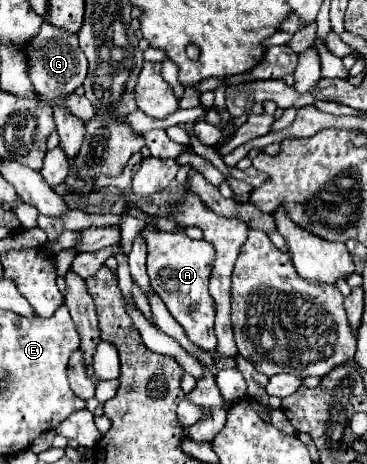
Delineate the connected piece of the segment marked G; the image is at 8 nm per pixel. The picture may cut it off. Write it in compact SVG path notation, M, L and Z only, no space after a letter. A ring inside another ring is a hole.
M44 22L40 34L28 46L28 74L34 84L34 90L48 102L54 100L64 102L66 96L74 94L74 90L84 84L86 70L88 70L88 62L78 46L78 38L74 34L68 34L66 30L60 30Z

